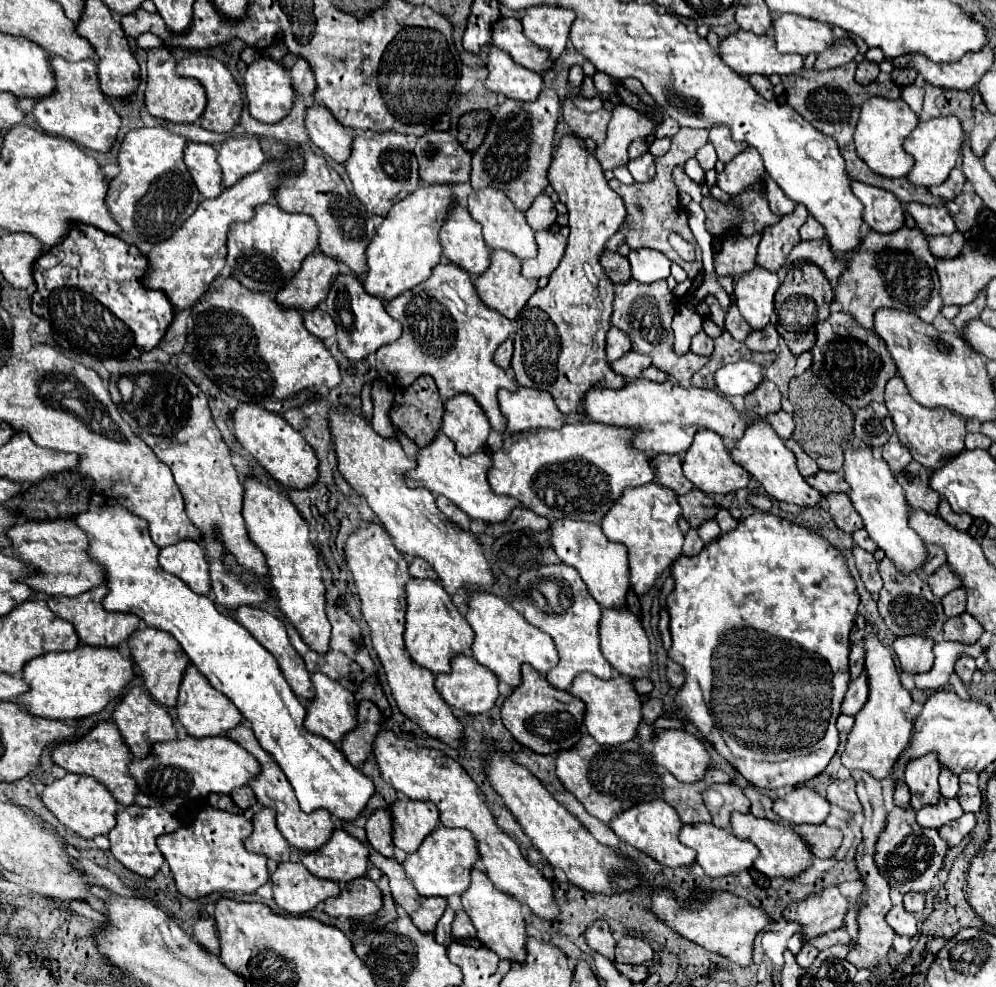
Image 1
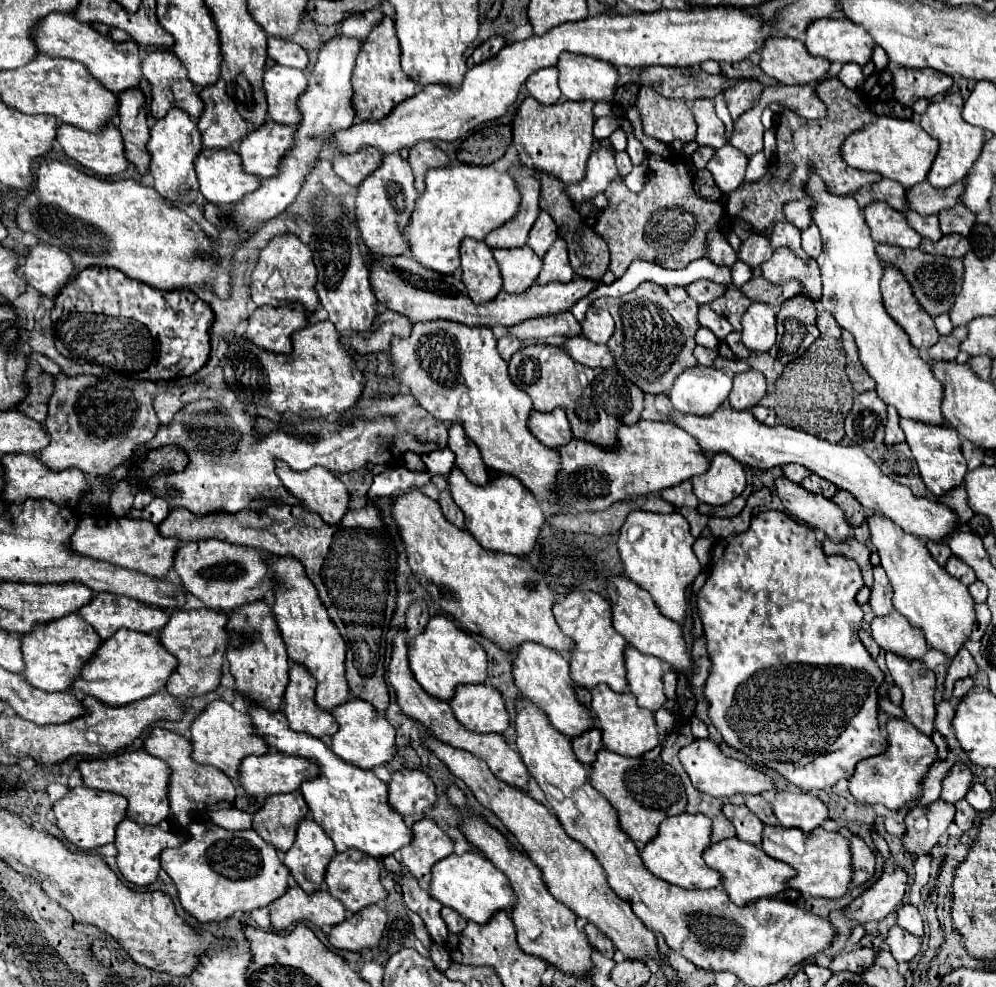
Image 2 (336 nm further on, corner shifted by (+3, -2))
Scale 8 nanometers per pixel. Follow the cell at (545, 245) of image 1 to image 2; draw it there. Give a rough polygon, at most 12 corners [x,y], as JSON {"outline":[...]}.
{"outline":[[558,238],[544,256],[536,284],[570,282],[568,244]]}

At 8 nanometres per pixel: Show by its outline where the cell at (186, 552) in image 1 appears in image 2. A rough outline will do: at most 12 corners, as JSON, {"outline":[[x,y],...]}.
{"outline":[[222,540],[180,544],[174,570],[212,610],[272,592],[264,552]]}

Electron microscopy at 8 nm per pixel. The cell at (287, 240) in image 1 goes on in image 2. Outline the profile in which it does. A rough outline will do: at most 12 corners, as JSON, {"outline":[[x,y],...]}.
{"outline":[[274,236],[250,266],[258,306],[300,302],[312,314],[312,250]]}

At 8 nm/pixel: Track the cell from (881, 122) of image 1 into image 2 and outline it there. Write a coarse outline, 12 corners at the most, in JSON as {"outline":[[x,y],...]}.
{"outline":[[878,116],[840,150],[848,166],[904,188],[926,180],[938,142]]}

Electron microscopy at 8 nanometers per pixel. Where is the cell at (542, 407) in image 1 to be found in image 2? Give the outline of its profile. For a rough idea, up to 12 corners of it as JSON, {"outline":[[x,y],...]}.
{"outline":[[532,410],[528,428],[548,448],[572,440],[566,412]]}

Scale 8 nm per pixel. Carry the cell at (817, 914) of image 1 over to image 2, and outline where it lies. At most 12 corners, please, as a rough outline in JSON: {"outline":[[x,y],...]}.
{"outline":[[886,864],[880,878],[846,906],[858,924],[886,918],[900,904],[908,878]]}

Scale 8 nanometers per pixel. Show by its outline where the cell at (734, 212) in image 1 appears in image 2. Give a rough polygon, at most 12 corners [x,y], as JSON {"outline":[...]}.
{"outline":[[776,222],[770,246],[788,246],[806,256],[800,246],[800,230],[790,222]]}

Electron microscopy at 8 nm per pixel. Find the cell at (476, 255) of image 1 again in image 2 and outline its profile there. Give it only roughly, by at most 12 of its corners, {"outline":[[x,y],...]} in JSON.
{"outline":[[464,238],[462,282],[476,304],[496,298],[502,278],[488,244]]}

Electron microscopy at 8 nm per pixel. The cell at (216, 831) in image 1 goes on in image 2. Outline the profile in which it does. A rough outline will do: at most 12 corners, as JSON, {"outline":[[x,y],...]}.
{"outline":[[192,822],[160,864],[198,922],[268,906],[290,870],[254,830]]}

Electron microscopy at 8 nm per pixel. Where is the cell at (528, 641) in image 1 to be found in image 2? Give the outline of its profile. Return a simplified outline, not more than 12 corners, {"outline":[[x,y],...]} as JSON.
{"outline":[[520,644],[512,676],[520,696],[572,738],[596,726],[576,700],[568,660]]}

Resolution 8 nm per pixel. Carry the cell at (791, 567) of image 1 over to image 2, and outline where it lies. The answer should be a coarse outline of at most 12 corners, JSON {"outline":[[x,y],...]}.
{"outline":[[784,512],[710,552],[704,696],[804,792],[886,748],[860,566]]}

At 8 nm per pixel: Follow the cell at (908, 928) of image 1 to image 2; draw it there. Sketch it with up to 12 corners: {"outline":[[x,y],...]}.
{"outline":[[890,928],[886,944],[898,962],[920,952],[920,938]]}

